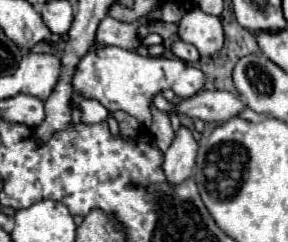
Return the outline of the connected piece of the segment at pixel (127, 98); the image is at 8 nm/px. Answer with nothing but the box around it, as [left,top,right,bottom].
[71,46,205,130]

